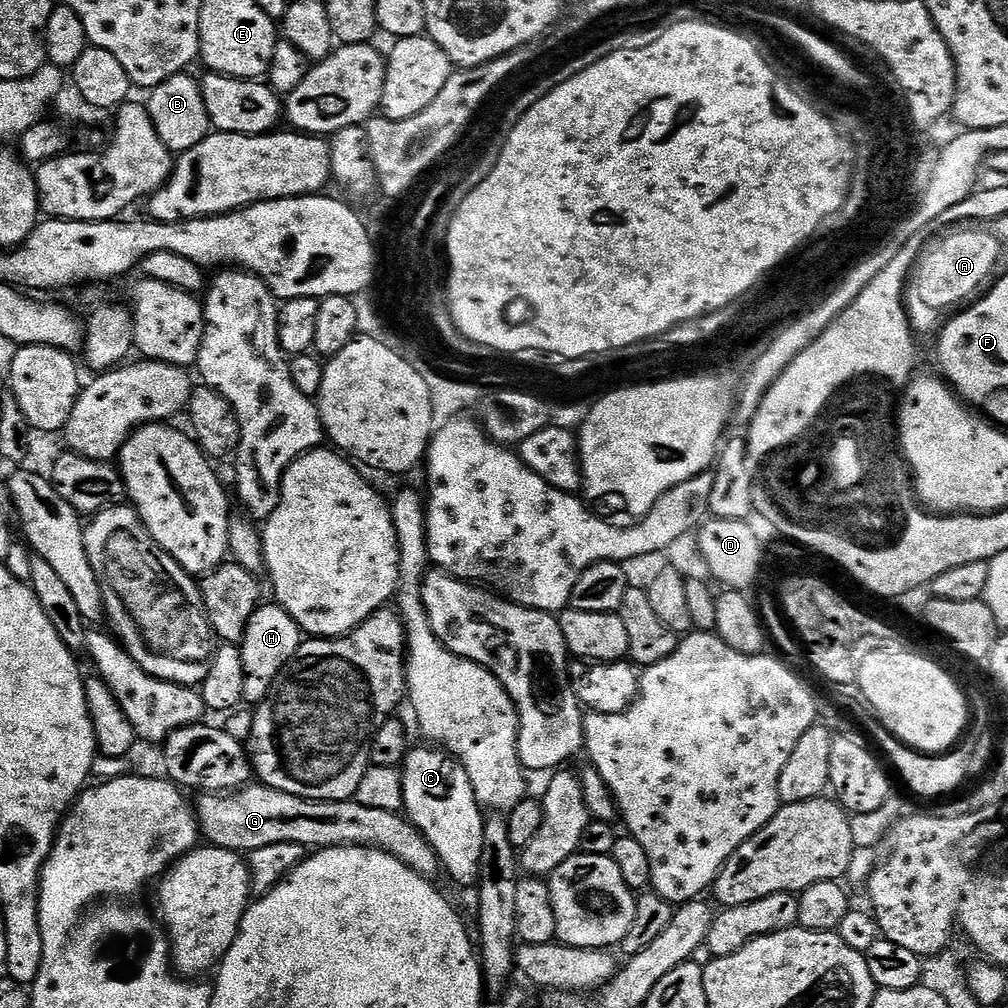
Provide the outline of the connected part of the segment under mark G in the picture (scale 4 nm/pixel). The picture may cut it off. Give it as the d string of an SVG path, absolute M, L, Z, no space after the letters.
M259 782L249 783L247 786L235 792L206 792L197 795L197 800L194 800L194 811L198 821L198 827L202 833L203 839L209 845L225 848L231 852L239 852L247 854L258 850L258 846L274 846L278 842L294 842L295 844L304 844L310 850L319 850L321 848L337 848L343 844L363 844L370 848L381 848L383 852L388 852L394 858L398 858L406 866L410 866L417 872L419 876L426 876L429 878L435 877L435 872L441 871L440 859L436 857L436 851L430 846L430 842L426 842L423 834L412 825L411 820L405 818L400 812L391 812L390 810L374 810L374 806L362 806L355 798L350 800L307 800L306 798L298 798L294 794L286 794L282 790L274 790L268 788L265 784Z

